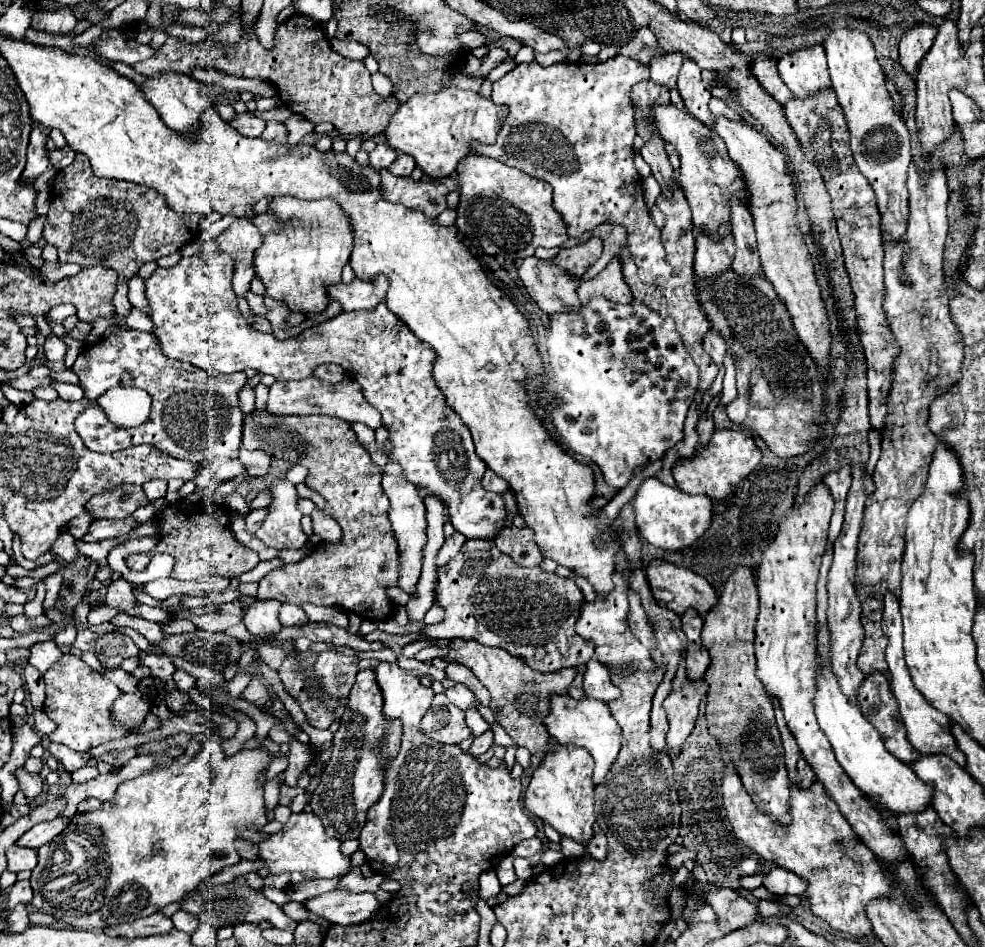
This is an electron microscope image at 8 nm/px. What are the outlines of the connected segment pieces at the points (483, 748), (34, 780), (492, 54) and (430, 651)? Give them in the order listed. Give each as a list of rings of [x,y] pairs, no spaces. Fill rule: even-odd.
[[[487,730],[481,736],[475,736],[475,740],[471,744],[471,754],[473,756],[481,756],[481,754],[485,754],[491,748],[491,744],[493,744],[493,732]]]
[[[17,768],[13,772],[17,776],[17,782],[19,782],[19,790],[25,792],[25,796],[33,796],[37,798],[43,790],[43,780],[39,778],[39,774],[31,774],[27,772],[25,768]]]
[[[491,46],[489,54],[483,58],[481,68],[479,68],[475,74],[471,74],[471,76],[473,76],[473,78],[483,78],[483,80],[485,80],[485,76],[487,76],[495,66],[499,66],[505,58],[507,58],[507,50],[503,50],[503,48],[499,48],[499,46]]]
[[[431,647],[431,648],[424,648],[420,650],[415,656],[414,659],[418,661],[426,661],[432,660],[436,657],[443,657],[449,652],[449,647]]]

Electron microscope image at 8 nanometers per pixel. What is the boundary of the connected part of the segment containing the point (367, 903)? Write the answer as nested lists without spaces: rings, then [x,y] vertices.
[[[333,890],[321,896],[313,896],[305,902],[305,908],[315,914],[325,918],[331,924],[361,924],[373,916],[373,912],[379,908],[379,902],[375,894],[363,892],[363,894],[353,894],[353,892],[343,892],[343,890]]]

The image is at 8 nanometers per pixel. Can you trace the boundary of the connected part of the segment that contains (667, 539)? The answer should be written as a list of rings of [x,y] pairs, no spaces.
[[[653,476],[641,484],[641,488],[637,490],[631,502],[633,502],[639,534],[655,548],[661,548],[667,552],[681,552],[689,548],[693,542],[697,542],[707,532],[707,528],[711,526],[711,518],[713,518],[711,498],[701,496],[701,494],[689,496],[681,492],[679,488],[661,484]]]

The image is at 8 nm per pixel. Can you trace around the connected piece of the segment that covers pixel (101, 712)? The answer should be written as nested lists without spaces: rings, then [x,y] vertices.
[[[63,654],[47,672],[45,672],[45,702],[43,702],[43,712],[57,722],[57,730],[49,734],[51,742],[59,742],[69,746],[71,750],[87,752],[95,746],[101,746],[113,738],[123,738],[129,732],[119,730],[113,726],[109,708],[115,698],[119,698],[121,690],[107,680],[103,674],[91,670],[81,656],[75,654]]]

